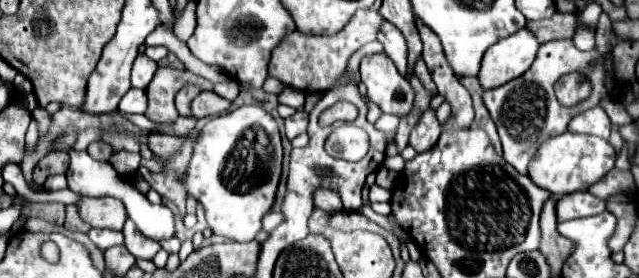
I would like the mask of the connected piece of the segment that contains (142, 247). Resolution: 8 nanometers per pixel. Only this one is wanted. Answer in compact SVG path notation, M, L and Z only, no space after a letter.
M128 218L124 224L124 238L126 238L126 248L130 254L134 254L136 258L144 258L144 260L152 260L154 254L160 250L160 244L156 240L144 238L140 234L140 230L136 228L136 224Z

